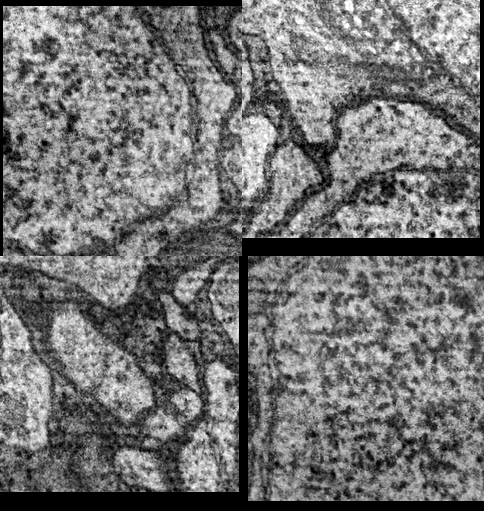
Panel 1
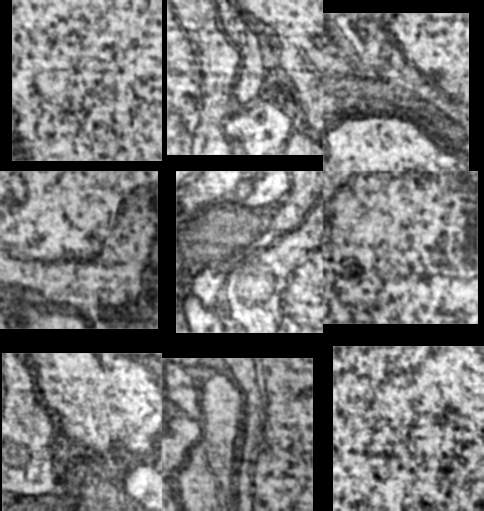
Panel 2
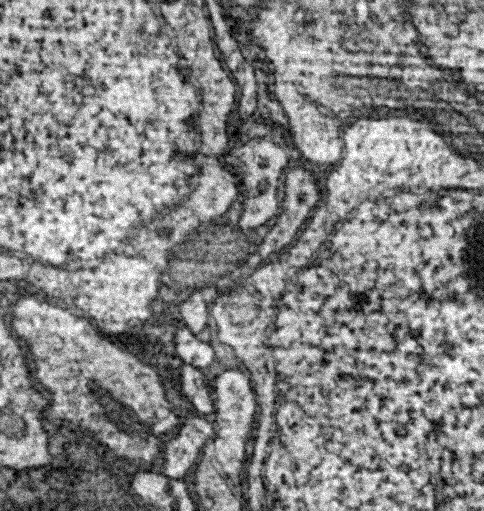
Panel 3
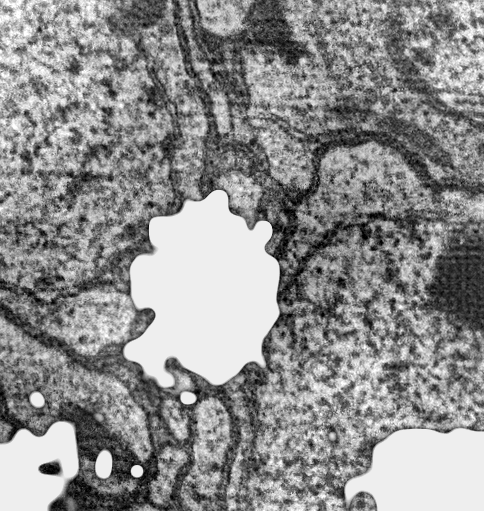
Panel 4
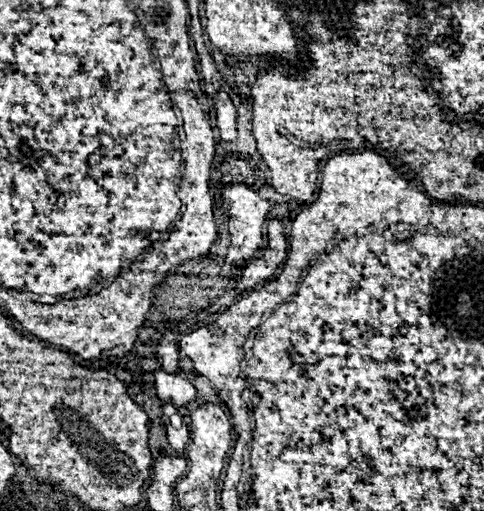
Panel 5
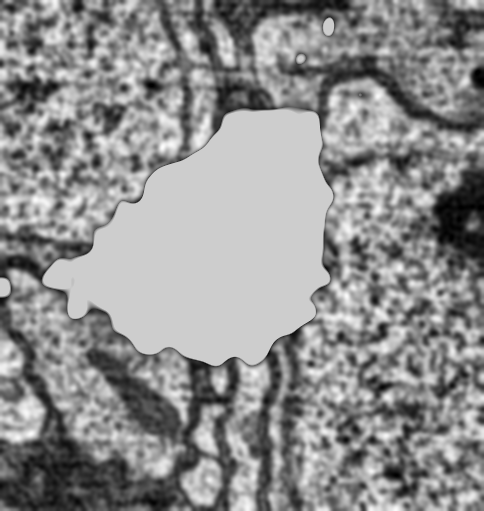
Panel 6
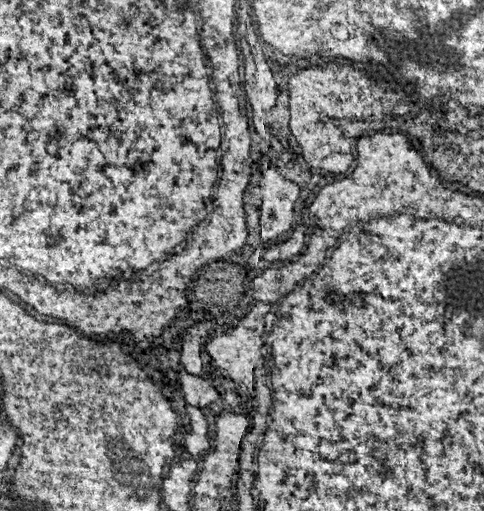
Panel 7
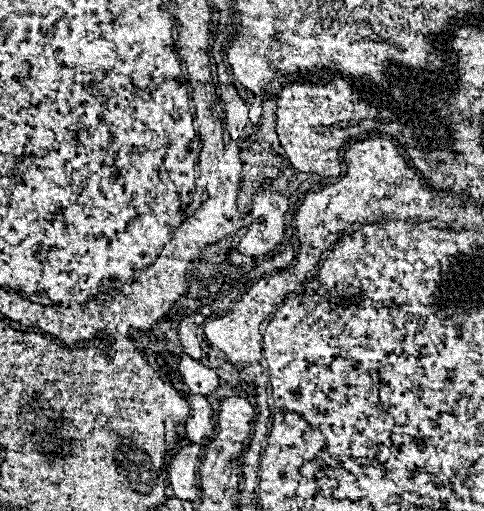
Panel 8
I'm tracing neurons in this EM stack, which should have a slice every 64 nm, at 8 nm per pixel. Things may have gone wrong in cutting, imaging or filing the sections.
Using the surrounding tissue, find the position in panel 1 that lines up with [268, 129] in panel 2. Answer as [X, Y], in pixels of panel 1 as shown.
[257, 141]

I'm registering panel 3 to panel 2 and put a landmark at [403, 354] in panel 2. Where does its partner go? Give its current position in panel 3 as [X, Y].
[393, 363]

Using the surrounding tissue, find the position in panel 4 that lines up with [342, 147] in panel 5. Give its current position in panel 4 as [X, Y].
[339, 137]

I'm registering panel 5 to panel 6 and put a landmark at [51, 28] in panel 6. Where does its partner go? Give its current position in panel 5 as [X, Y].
[54, 88]

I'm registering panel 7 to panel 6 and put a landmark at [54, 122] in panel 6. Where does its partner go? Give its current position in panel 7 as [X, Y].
[82, 167]

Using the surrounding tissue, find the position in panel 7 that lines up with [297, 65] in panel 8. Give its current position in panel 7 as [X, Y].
[313, 59]

